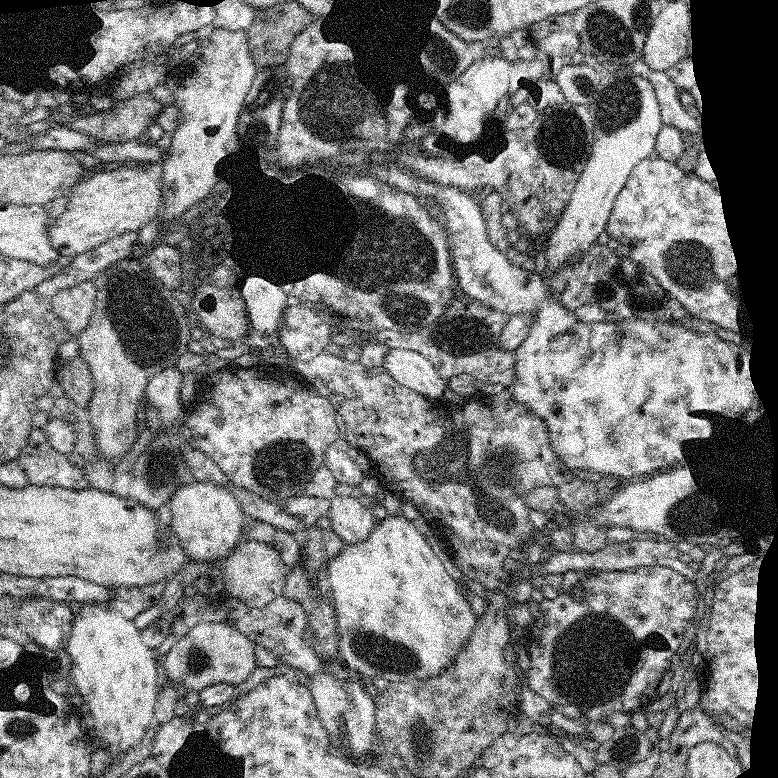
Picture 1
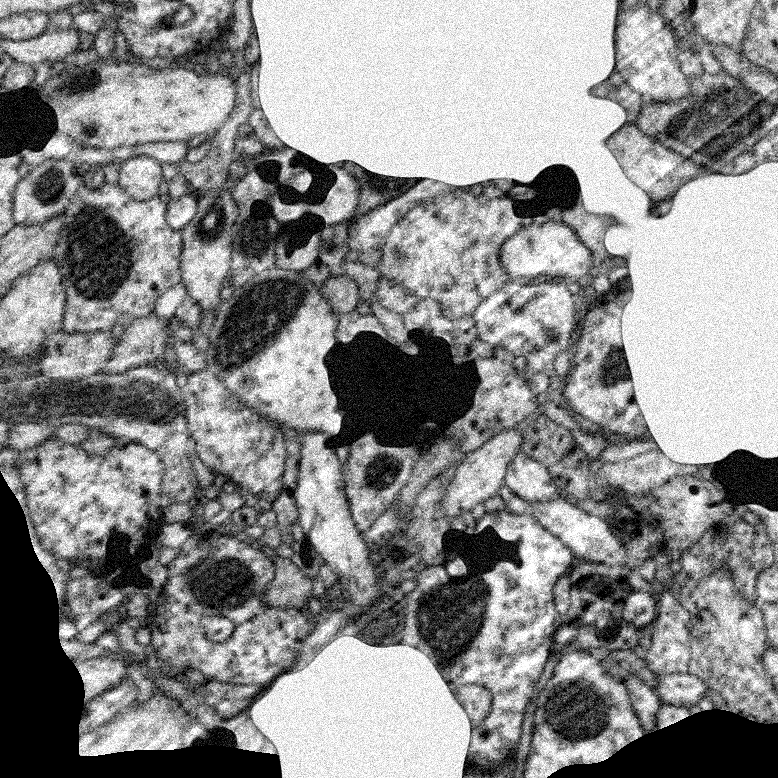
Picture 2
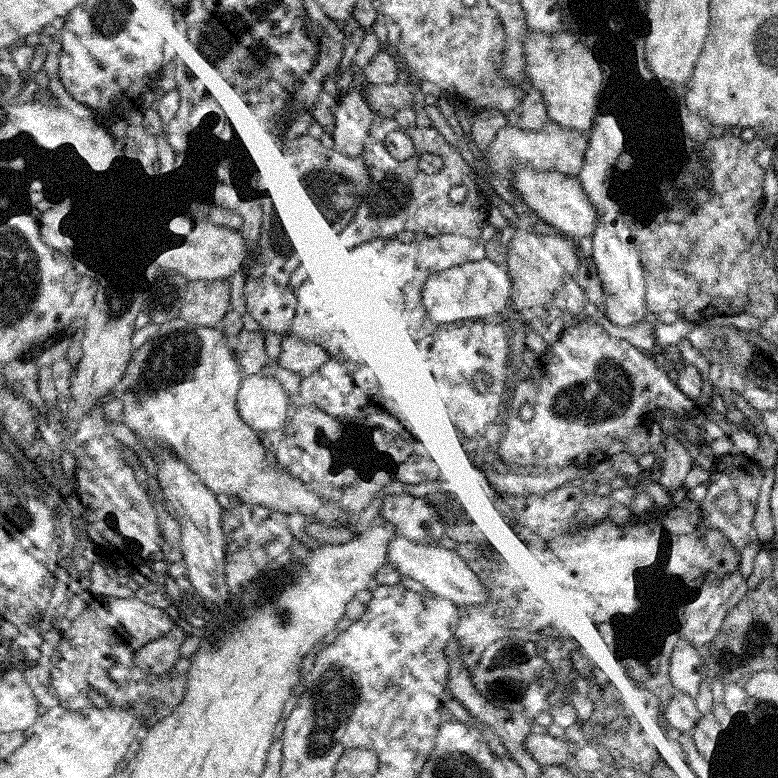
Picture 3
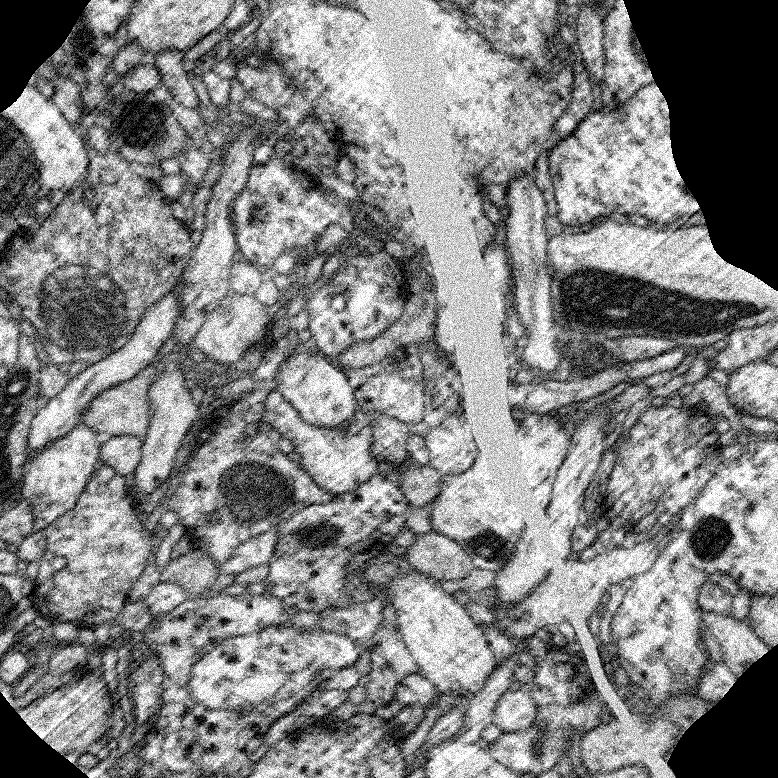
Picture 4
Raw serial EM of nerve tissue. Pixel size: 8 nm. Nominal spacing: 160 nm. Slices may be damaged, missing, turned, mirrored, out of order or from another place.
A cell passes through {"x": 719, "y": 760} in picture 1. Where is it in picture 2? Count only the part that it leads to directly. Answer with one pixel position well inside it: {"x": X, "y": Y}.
{"x": 89, "y": 679}

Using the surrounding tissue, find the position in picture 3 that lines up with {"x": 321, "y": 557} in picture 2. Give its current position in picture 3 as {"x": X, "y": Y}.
{"x": 215, "y": 617}

